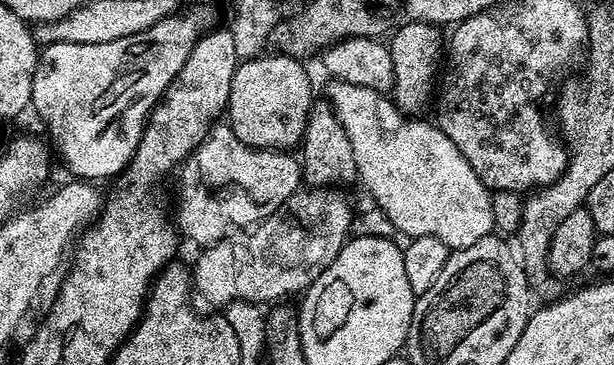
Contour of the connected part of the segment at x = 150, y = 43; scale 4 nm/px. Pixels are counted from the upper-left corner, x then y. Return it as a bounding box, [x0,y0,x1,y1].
[31,29,163,183]

